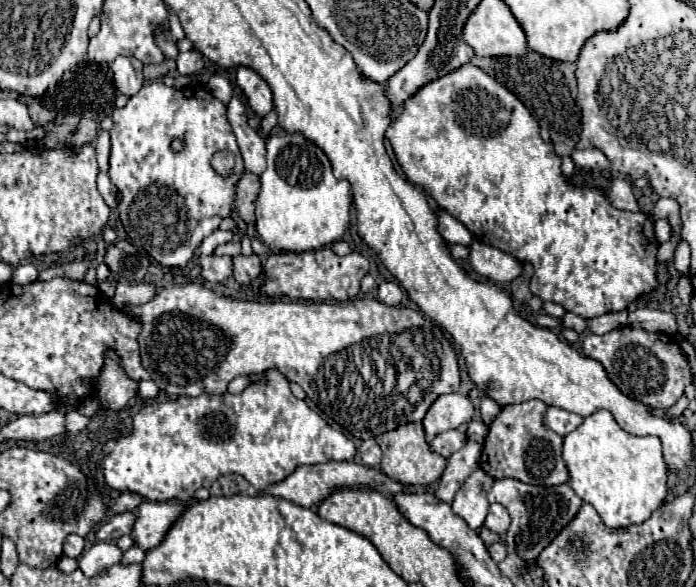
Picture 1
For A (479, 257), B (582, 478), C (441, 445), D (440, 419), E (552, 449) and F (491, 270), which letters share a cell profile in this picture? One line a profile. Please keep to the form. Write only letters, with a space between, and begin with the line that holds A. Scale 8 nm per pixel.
A F
B
C
D
E

